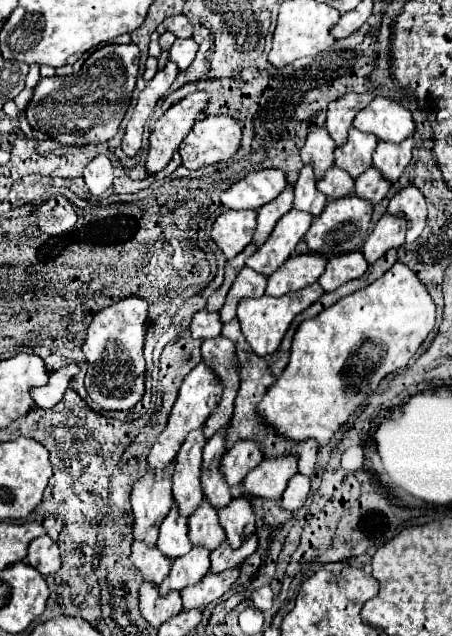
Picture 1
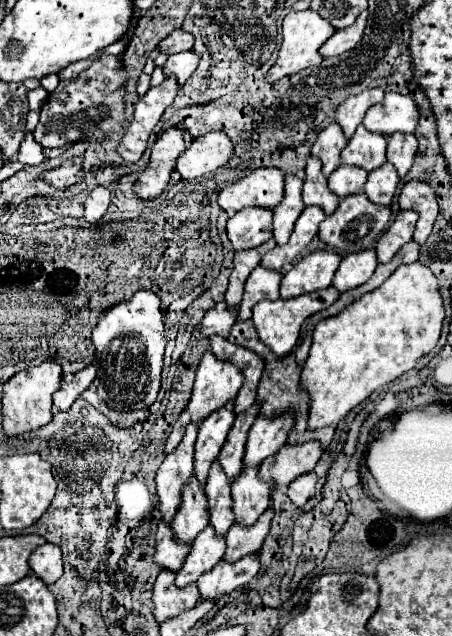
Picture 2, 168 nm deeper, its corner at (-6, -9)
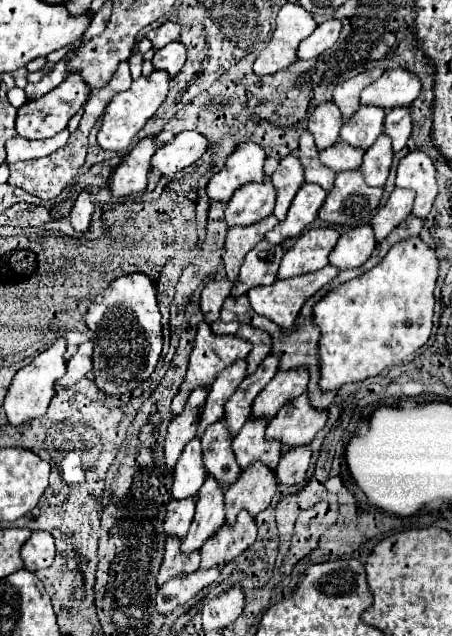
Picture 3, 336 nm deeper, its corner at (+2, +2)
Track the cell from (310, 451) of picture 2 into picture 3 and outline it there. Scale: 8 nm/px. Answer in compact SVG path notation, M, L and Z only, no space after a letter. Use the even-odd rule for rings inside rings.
M302 393L296 401L290 401L280 409L276 421L270 421L266 427L268 439L278 439L284 449L292 449L298 445L310 445L314 435L324 427L328 413L312 409L308 405L308 395Z

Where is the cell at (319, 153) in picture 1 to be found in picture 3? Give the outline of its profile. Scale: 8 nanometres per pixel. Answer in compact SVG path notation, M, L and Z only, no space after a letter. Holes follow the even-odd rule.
M322 103L314 109L314 113L310 115L308 131L314 135L318 151L324 151L338 141L342 121L342 113L334 103Z

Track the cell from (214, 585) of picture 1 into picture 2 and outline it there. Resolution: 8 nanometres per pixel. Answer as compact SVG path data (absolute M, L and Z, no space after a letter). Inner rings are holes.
M258 554L244 556L232 564L222 560L220 564L216 564L216 568L212 568L212 572L204 572L204 576L200 576L198 580L200 596L216 600L236 588L242 588L258 574L258 568L260 568Z

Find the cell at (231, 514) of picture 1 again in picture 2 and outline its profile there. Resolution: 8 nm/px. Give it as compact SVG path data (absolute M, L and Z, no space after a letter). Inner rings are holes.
M242 468L240 476L232 482L234 514L238 522L254 524L258 516L268 508L274 484L264 484L258 476L258 468Z

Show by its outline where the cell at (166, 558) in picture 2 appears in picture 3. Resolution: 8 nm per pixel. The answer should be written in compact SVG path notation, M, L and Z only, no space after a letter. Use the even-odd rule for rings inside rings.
M190 497L190 499L184 499L184 501L172 499L166 505L164 533L168 537L178 537L180 541L186 537L190 521L194 517L194 505L196 505L196 497Z

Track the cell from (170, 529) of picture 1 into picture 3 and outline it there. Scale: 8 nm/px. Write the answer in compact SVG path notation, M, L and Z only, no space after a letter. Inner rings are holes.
M192 439L184 447L184 451L178 457L178 463L174 467L172 499L194 497L204 481L206 481L206 473L204 473L204 465L200 461L200 441Z

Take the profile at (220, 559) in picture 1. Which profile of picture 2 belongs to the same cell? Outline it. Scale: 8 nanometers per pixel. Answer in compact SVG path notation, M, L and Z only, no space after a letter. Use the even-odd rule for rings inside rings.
M268 506L264 510L264 514L256 520L256 524L252 524L252 528L244 528L244 524L232 524L232 528L226 534L226 554L224 560L228 562L236 562L246 554L258 552L268 530L270 530L270 520L274 516L274 508Z

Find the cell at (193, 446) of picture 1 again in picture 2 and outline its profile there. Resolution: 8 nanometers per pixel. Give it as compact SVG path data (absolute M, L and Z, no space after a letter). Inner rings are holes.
M228 400L224 408L218 408L208 418L202 420L196 440L196 460L194 460L196 478L200 480L200 484L206 484L210 464L216 460L220 448L224 446L226 436L234 424L234 418L236 418L234 400Z

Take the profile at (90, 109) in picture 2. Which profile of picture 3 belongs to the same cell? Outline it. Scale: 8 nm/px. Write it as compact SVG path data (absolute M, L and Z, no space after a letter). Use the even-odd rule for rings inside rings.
M78 71L76 73L68 73L66 79L56 89L52 89L50 93L40 97L38 101L24 103L18 109L18 113L20 113L20 117L16 117L18 135L24 137L24 139L48 139L48 137L54 137L62 129L66 129L70 117L76 115L86 105L88 97L90 97L90 87L82 79L82 75Z

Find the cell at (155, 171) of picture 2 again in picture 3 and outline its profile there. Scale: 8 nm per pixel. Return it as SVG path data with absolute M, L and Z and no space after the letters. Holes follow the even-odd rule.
M154 135L138 141L138 145L130 151L130 155L124 157L124 161L112 173L110 191L114 197L128 197L128 195L146 191L148 173L152 169L150 161L158 147L160 147L160 143ZM118 175L120 175L120 179L118 179Z

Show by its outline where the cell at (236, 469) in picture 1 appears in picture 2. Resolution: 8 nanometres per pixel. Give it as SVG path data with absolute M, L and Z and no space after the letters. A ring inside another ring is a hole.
M258 416L248 432L244 466L260 466L264 458L278 452L286 444L294 420L296 416L276 416L276 420L264 420L264 416Z

